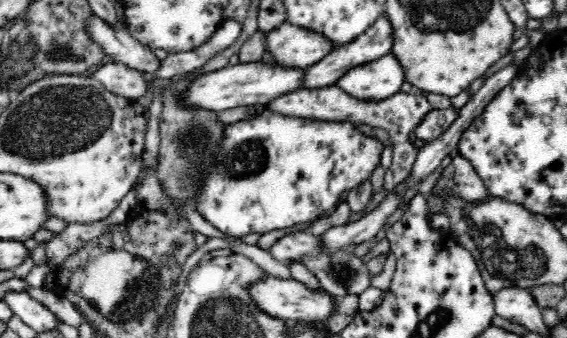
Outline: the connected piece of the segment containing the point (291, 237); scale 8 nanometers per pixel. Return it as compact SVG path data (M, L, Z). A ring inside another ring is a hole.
M297 231L287 234L279 240L275 240L269 253L279 261L298 260L305 270L311 271L319 280L320 287L336 298L349 296L349 294L358 296L371 286L371 273L361 257L357 257L353 251L347 250L347 247L332 253L323 251L321 237L315 236L311 232Z

